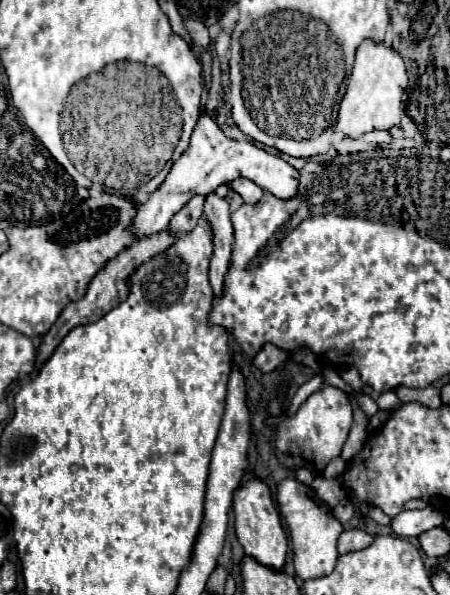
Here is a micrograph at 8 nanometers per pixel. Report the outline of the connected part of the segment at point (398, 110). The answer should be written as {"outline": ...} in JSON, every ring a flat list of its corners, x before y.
{"outline":[[365,40,357,48,355,66,349,76,347,92,339,104,335,130,349,138,359,138,371,130,389,130,397,126,405,114,407,86,409,86,409,76,403,58,393,48,385,48,383,44]]}

